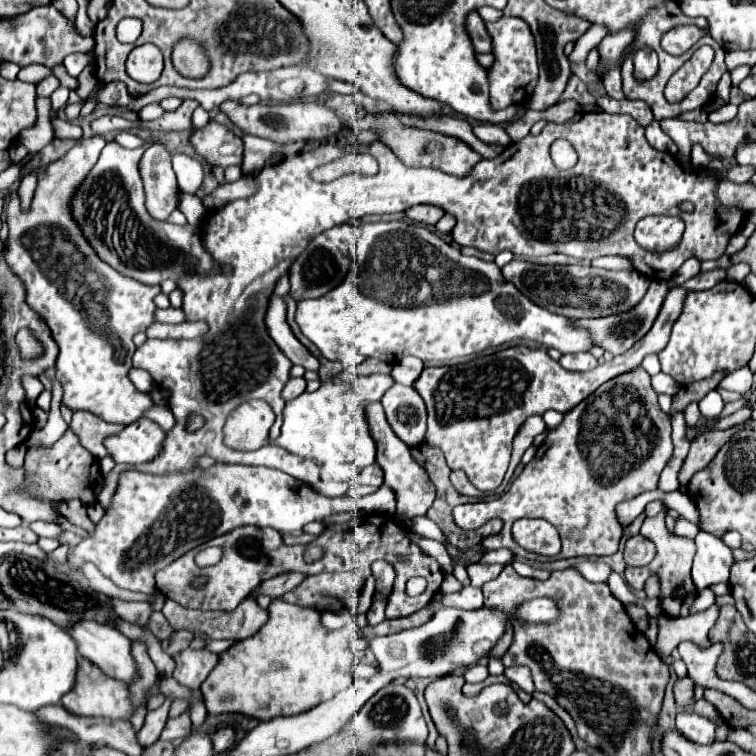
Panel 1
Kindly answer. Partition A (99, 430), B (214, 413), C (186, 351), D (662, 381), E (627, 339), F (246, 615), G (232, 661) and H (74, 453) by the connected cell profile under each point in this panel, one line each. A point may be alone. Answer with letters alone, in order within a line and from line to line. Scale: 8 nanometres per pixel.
A
B C
D
E
F
G
H

